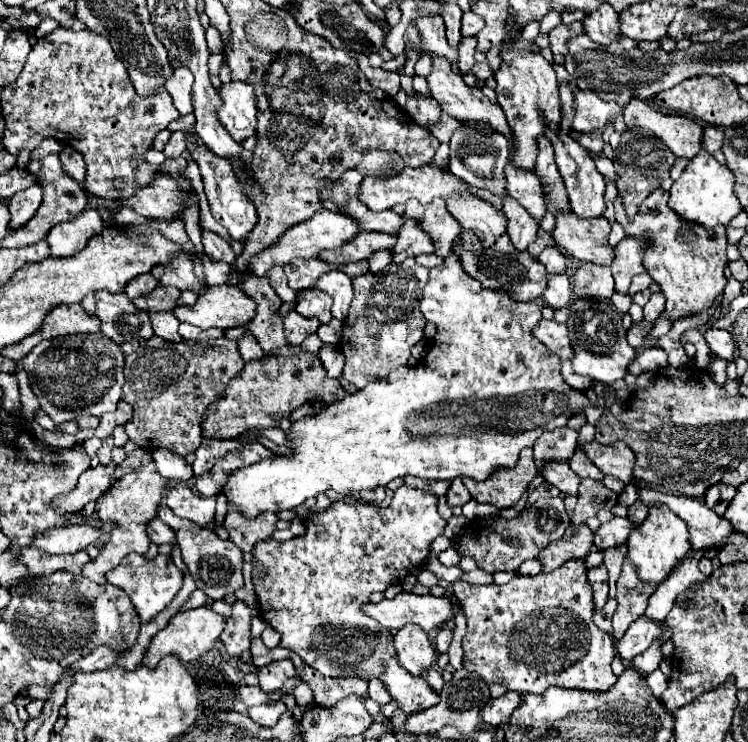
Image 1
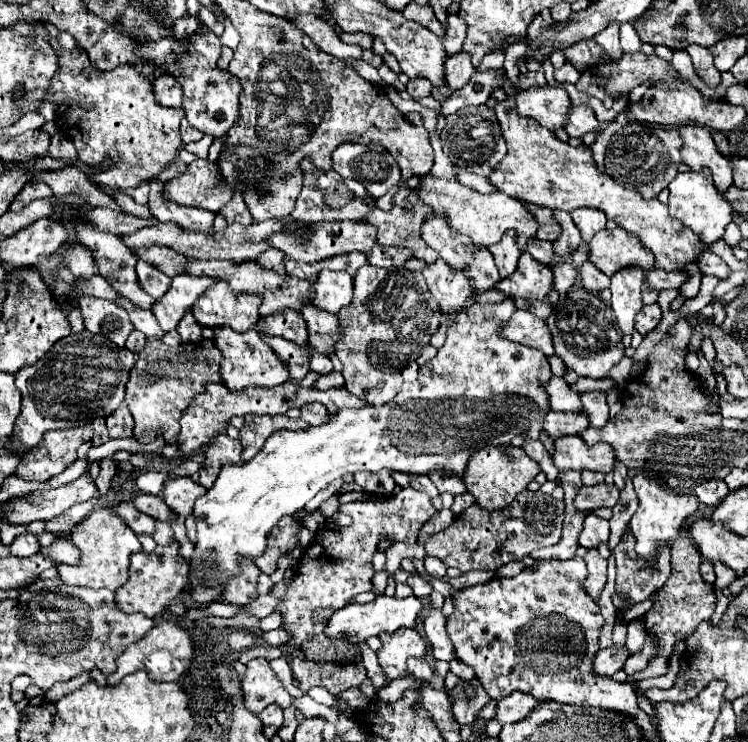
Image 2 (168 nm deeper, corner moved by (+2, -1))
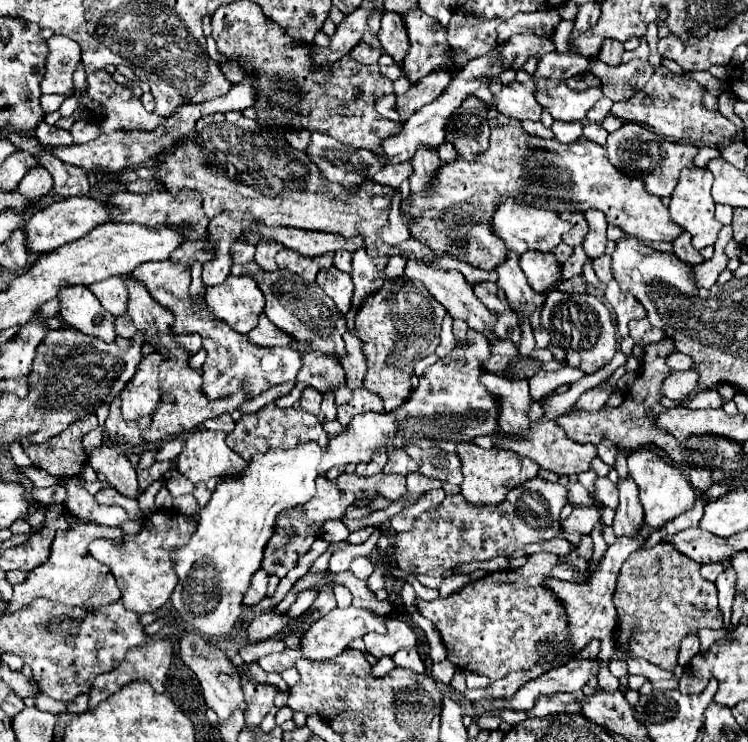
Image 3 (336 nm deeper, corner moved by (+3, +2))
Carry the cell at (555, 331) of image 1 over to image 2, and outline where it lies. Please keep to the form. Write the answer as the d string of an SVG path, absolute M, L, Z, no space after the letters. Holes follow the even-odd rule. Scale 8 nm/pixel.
M520 309L514 311L514 315L510 317L510 323L506 323L506 327L502 327L502 331L498 331L498 335L506 337L514 343L522 343L522 345L540 349L546 357L550 357L554 353L552 335L550 335L546 323L530 311L520 311Z

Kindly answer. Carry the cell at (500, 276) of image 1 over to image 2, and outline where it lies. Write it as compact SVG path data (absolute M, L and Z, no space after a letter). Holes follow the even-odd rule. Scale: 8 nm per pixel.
M528 251L520 255L520 267L506 279L500 279L496 289L522 299L544 299L554 285L554 275L550 267L538 263Z

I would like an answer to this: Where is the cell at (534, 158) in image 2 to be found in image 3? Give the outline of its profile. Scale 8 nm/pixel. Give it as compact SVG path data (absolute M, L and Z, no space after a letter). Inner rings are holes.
M503 118L503 122L499 122L491 130L491 148L477 156L475 162L459 158L453 164L443 164L441 176L437 176L437 188L433 188L433 192L421 192L421 196L411 194L411 198L403 202L403 208L415 218L415 224L411 226L411 234L415 238L429 244L437 252L449 252L459 260L491 272L501 262L501 256L505 256L507 252L505 244L501 244L501 240L497 240L493 232L489 232L489 216L493 214L497 196L517 196L519 200L525 200L527 204L537 204L539 208L547 208L553 204L553 212L585 212L589 208L597 208L607 216L609 224L619 226L629 236L637 236L649 242L673 242L683 232L669 218L667 206L663 206L661 198L645 190L643 180L629 178L607 162L607 150L603 146L583 136L575 144L561 144L559 140L543 140L537 136L529 136L523 130L521 122L513 118Z

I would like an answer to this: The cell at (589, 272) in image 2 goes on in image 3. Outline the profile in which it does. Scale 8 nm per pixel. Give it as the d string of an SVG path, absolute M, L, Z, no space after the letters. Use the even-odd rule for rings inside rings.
M605 254L605 256L599 256L599 258L593 258L591 260L591 266L593 266L593 270L595 270L595 274L597 274L597 278L601 280L601 282L609 282L613 276L611 276L611 272L609 272L609 256Z

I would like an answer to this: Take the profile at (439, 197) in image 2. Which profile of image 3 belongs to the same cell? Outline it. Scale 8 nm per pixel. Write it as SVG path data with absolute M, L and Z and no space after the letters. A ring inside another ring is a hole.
M503 198L495 212L493 212L493 220L491 220L491 232L501 238L509 250L517 252L517 254L523 254L523 252L529 252L529 250L539 250L539 252L549 252L553 250L559 242L561 242L561 236L571 228L571 224L563 222L555 212L551 210L541 210L541 208L535 208L535 206L529 206L517 198Z

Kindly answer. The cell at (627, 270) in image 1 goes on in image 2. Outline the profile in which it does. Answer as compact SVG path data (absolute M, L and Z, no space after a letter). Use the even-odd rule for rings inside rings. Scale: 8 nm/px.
M626 267L612 275L612 311L616 315L622 333L630 335L634 331L634 317L642 309L642 281L644 273L640 267Z

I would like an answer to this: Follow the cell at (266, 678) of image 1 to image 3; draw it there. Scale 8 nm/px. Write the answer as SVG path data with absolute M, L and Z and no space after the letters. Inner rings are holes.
M243 678L245 700L249 704L249 712L245 714L245 726L259 726L265 714L275 706L273 700L279 694L279 688L273 684L259 684L249 678Z

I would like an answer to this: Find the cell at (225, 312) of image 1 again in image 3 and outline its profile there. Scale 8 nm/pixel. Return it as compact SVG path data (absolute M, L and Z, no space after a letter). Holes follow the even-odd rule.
M229 276L225 284L207 288L203 302L239 334L247 334L257 326L257 318L265 306L263 292L249 276Z

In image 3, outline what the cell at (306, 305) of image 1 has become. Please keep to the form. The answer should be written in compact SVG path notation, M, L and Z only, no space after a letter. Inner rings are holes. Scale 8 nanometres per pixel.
M345 332L345 356L337 358L339 364L345 370L345 380L351 390L357 390L363 386L365 378L365 356L361 352L361 340L353 332Z

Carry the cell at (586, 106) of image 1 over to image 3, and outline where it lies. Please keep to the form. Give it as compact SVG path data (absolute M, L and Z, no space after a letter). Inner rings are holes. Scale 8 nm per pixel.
M533 80L521 84L521 82L509 82L499 94L495 94L493 106L509 116L509 118L517 118L517 120L533 120L539 122L541 120L541 104L535 98L535 84Z

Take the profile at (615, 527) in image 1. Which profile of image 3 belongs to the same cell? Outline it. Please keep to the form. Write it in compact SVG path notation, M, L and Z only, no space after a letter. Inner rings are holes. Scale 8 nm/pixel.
M575 508L571 512L571 516L563 522L563 530L565 530L565 538L571 544L579 544L581 536L591 534L591 530L601 524L599 518L599 510L597 508Z

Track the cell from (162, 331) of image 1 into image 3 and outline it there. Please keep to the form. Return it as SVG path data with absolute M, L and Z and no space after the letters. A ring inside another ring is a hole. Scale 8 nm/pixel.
M121 276L107 278L103 282L89 284L89 290L101 300L101 304L113 314L121 316L121 312L127 312L127 298L125 298L125 284Z

